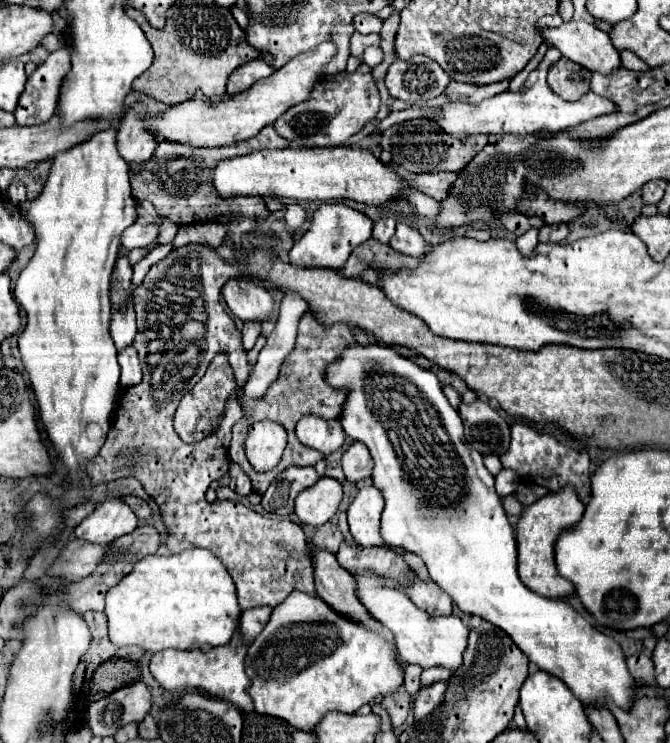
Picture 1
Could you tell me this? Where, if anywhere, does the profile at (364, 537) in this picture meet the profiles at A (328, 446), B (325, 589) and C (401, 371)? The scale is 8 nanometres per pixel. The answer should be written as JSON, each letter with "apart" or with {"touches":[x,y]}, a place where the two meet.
{"A":"apart","B":"apart","C":{"touches":[381,512]}}

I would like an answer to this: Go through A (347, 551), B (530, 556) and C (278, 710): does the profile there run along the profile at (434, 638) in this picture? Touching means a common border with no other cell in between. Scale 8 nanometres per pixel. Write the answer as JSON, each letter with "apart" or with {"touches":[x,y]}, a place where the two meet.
{"A":{"touches":[370,573]},"B":"apart","C":{"touches":[395,641]}}

